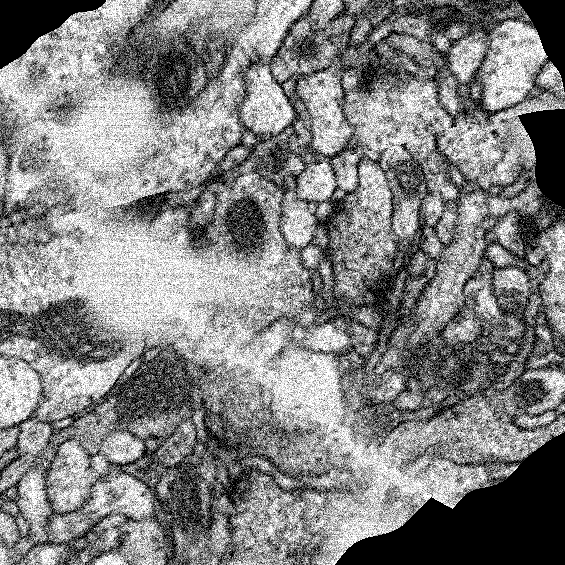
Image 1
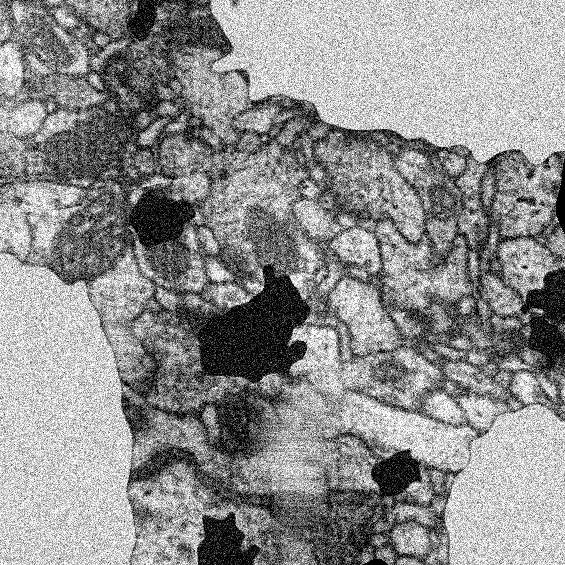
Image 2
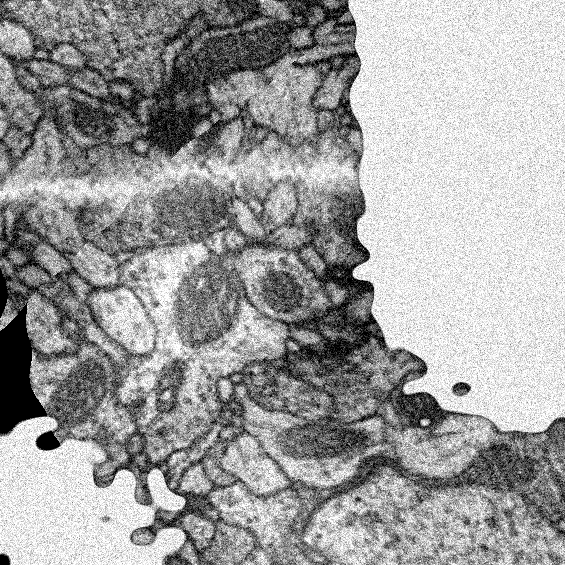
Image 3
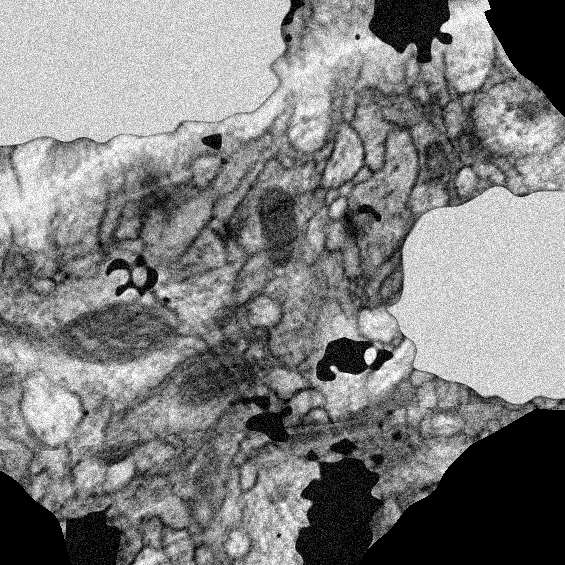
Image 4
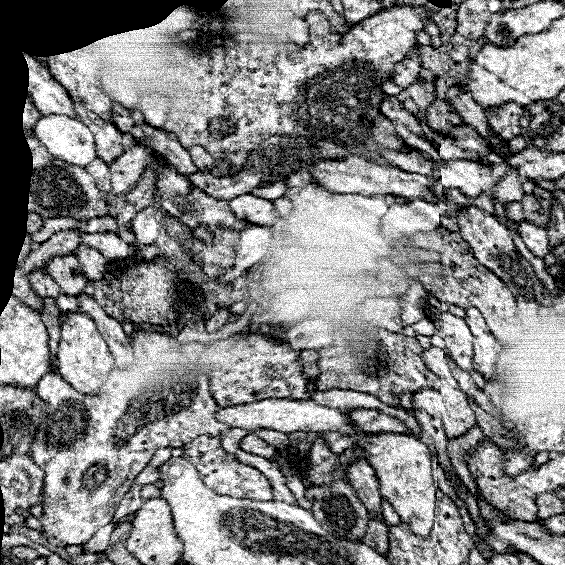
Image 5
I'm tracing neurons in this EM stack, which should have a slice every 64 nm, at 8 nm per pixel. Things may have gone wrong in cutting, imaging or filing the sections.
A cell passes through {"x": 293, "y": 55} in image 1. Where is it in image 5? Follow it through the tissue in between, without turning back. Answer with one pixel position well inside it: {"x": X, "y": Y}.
{"x": 516, "y": 495}

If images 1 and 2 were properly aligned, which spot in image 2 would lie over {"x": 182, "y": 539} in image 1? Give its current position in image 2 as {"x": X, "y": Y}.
{"x": 18, "y": 9}

